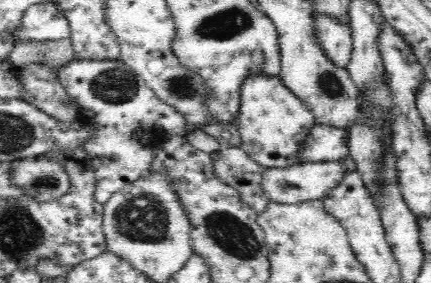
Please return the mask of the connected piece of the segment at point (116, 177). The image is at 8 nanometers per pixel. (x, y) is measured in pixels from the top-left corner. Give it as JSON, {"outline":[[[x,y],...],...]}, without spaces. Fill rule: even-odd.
{"outline":[[[76,58],[66,65],[38,63],[37,66],[46,66],[54,72],[67,95],[75,98],[82,108],[92,109],[95,113],[93,121],[98,136],[86,143],[85,151],[94,171],[94,198],[102,206],[125,185],[148,175],[160,147],[165,147],[174,136],[188,134],[184,117],[158,99],[144,78],[119,58]]]}

